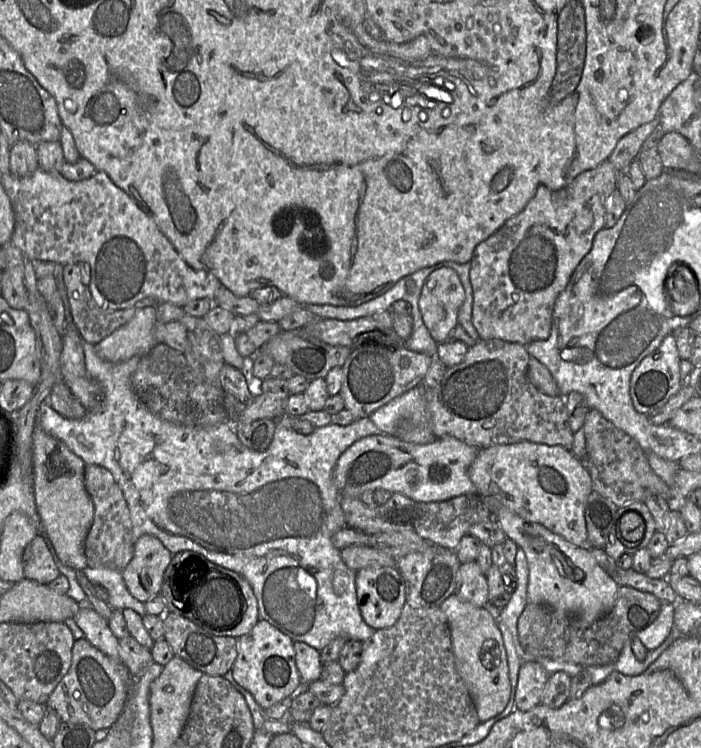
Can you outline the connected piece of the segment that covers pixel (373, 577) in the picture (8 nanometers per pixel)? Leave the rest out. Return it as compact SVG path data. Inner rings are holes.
M396 566L362 568L356 571L355 584L359 610L367 625L377 630L397 622L406 603L406 585Z

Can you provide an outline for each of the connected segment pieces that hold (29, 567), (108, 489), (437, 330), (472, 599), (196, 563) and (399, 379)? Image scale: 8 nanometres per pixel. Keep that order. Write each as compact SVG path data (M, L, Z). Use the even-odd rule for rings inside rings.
M36 535L23 553L23 571L26 579L48 585L60 572L40 535Z
M94 464L85 466L85 488L94 504L94 519L85 542L88 567L123 571L134 555L132 521L123 491L109 470Z
M441 267L427 277L418 305L423 323L436 343L451 337L464 299L463 286L454 270Z
M476 561L460 565L455 594L477 607L489 602L487 578Z
M184 550L174 554L164 574L165 580L170 577L174 577L176 605L189 611L181 615L214 635L239 638L249 633L259 620L258 602L249 582L200 553ZM185 565L187 568L183 569Z
M374 344L356 347L341 367L343 377L338 394L344 400L345 409L356 419L366 418L392 399L422 383L431 363L431 356L404 347L390 348Z

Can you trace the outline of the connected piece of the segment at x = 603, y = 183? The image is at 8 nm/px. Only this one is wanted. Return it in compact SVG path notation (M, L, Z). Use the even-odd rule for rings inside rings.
M605 160L579 174L560 190L538 186L533 198L520 213L508 219L495 233L476 246L470 260L470 282L473 292L472 324L479 341L500 340L527 345L549 337L558 296L591 250L596 233L605 227L605 215L610 198L617 189L619 173Z

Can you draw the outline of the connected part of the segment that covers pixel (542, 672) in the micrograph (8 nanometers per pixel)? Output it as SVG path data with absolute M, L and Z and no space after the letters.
M524 661L521 664L515 693L516 709L528 711L541 703L549 675L551 674L537 662Z

